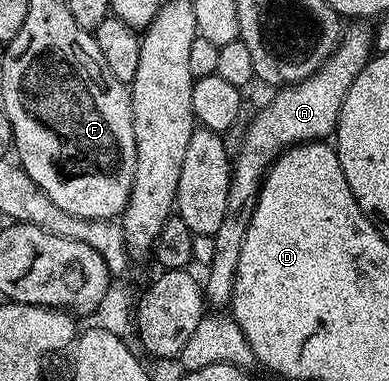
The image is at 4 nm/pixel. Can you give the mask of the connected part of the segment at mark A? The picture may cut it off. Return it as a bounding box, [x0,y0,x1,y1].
[204,22,372,310]

